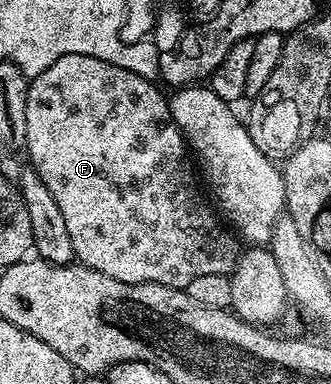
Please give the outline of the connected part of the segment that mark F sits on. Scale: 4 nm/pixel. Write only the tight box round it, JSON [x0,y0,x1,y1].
[24,53,288,325]

